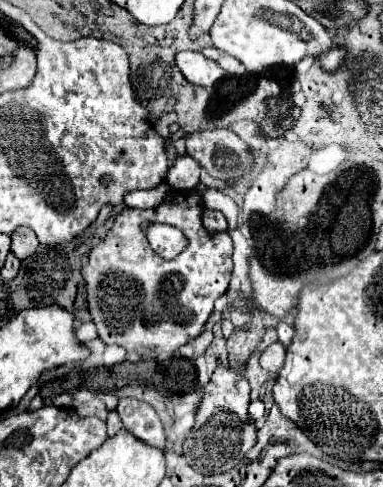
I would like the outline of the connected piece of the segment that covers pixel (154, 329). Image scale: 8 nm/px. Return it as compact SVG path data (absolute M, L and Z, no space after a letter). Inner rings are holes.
M195 190L193 192L173 192L171 202L165 202L157 208L151 208L151 210L125 208L117 216L109 234L91 250L89 262L83 266L83 278L87 284L91 316L93 316L93 322L97 324L99 338L105 344L123 346L129 354L139 354L139 356L151 354L151 352L171 354L179 346L191 342L193 338L197 338L201 334L209 314L213 312L215 300L227 290L231 270L233 270L233 262L231 262L233 242L231 242L229 234L219 232L219 234L211 236L201 224L201 214L203 214L201 196ZM145 222L165 222L165 224L179 228L189 240L183 254L173 260L163 260L159 254L155 254L141 230L141 224L145 224Z

